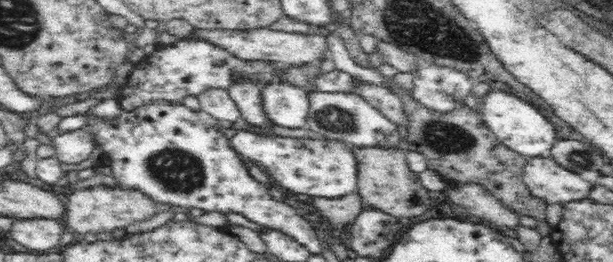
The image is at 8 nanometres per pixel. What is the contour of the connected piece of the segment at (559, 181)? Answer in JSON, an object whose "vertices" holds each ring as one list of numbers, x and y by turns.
{"vertices":[[529,158,523,182,531,196,543,204,573,204,589,200,595,182,591,176,579,176,561,168,553,158]]}

